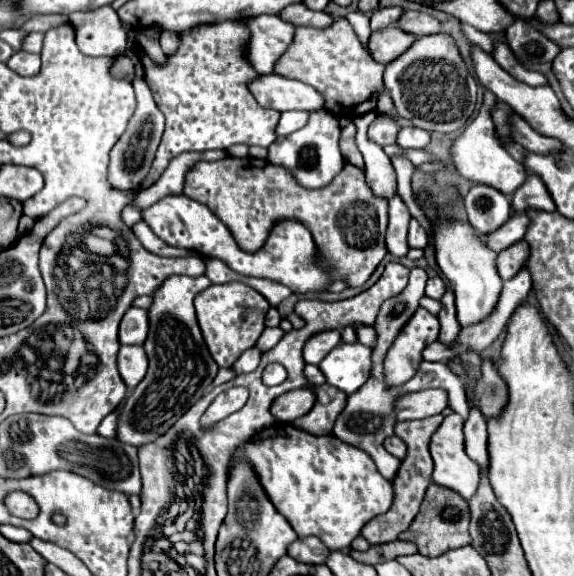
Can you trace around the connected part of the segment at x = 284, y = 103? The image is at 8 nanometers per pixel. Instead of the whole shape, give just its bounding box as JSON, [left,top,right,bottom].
[252,75,324,111]

